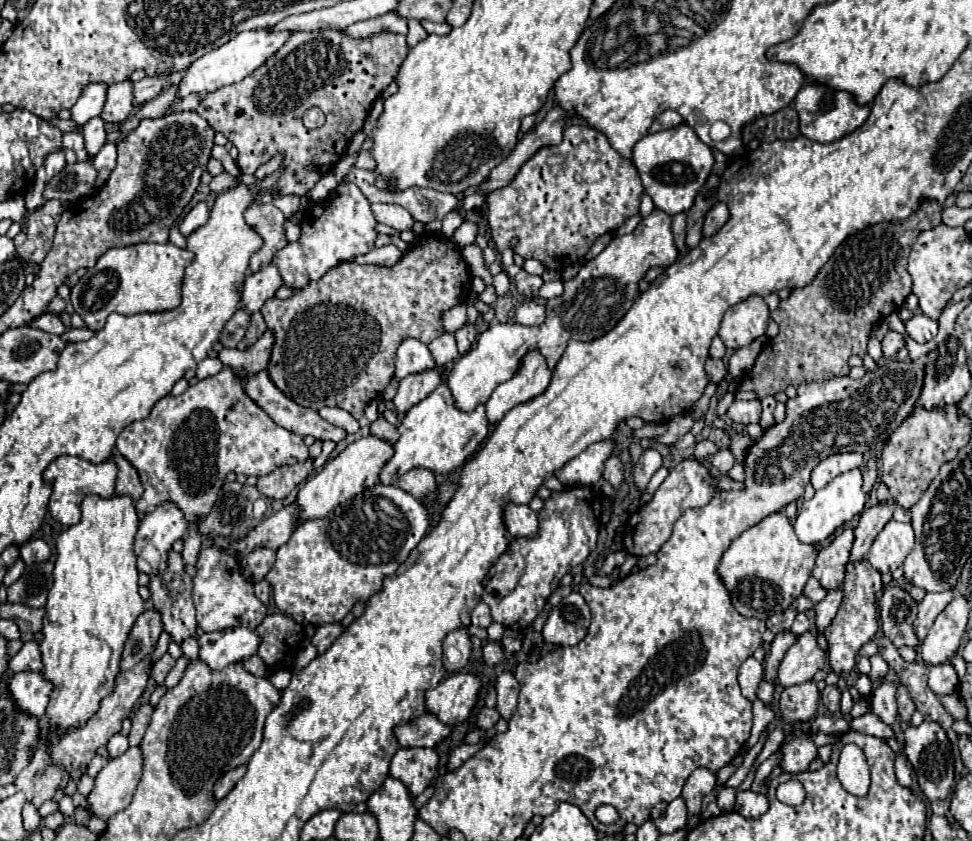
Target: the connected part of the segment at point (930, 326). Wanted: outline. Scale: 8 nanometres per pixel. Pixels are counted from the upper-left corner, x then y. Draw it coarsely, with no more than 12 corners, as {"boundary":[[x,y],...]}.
{"boundary":[[915,314],[907,320],[907,334],[919,344],[937,334],[937,322]]}

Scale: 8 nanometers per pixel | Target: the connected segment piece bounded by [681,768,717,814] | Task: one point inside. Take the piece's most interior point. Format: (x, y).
(701, 782)

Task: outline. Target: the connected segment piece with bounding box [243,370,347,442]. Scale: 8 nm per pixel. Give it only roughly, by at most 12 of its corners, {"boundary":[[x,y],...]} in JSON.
{"boundary":[[267,370],[243,376],[243,388],[275,424],[299,436],[339,442],[343,428],[293,402]]}

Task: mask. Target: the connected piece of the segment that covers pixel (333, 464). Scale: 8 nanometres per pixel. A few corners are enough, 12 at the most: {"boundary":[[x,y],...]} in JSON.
{"boundary":[[373,434],[351,442],[297,494],[301,520],[373,488],[395,454]]}

